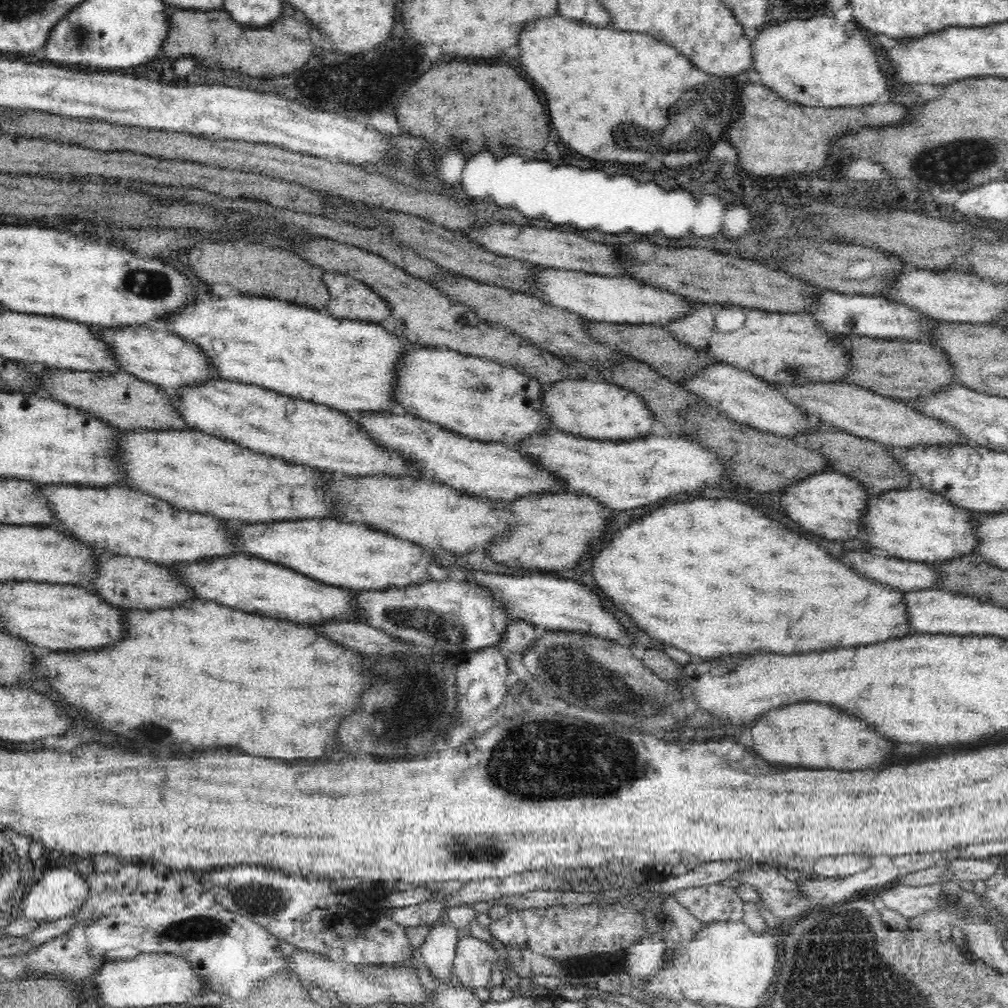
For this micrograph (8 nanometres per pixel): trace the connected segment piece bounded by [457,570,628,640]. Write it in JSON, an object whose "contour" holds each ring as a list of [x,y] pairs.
{"contour":[[[462,570],[457,576],[473,584],[477,582],[477,584],[486,585],[493,592],[493,596],[507,606],[507,612],[515,618],[515,621],[532,622],[541,628],[542,632],[580,632],[604,640],[628,638],[628,628],[624,628],[620,618],[608,608],[606,598],[584,582],[562,580],[562,578],[558,580],[558,578],[546,578],[546,576],[514,576],[514,574],[474,570]]]}

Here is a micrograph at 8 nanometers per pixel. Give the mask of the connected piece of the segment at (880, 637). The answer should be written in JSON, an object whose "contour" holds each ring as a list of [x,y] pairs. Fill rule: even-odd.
{"contour":[[[694,500],[694,502],[678,502],[678,504],[666,504],[660,510],[648,514],[646,518],[638,520],[636,524],[632,524],[630,528],[618,532],[618,536],[614,536],[614,540],[610,540],[610,544],[606,544],[606,548],[602,548],[602,552],[594,558],[594,574],[596,574],[596,582],[602,588],[602,592],[606,592],[606,598],[610,598],[618,610],[634,616],[636,624],[646,630],[652,638],[658,638],[670,646],[676,646],[680,650],[690,652],[692,656],[700,656],[702,658],[722,658],[722,656],[752,656],[752,654],[760,654],[760,652],[778,652],[778,654],[796,654],[796,652],[824,652],[824,650],[834,650],[834,646],[846,646],[846,648],[854,648],[854,646],[868,646],[868,644],[876,644],[876,642],[886,642],[890,638],[902,638],[912,634],[914,630],[911,616],[909,616],[909,604],[904,602],[905,593],[900,592],[894,587],[888,588],[882,582],[876,580],[868,580],[866,576],[862,576],[858,570],[850,568],[848,564],[840,562],[834,554],[830,554],[826,548],[822,548],[818,542],[794,532],[792,528],[784,526],[780,520],[770,518],[760,512],[756,514],[756,510],[748,504],[736,502],[736,500]]]}

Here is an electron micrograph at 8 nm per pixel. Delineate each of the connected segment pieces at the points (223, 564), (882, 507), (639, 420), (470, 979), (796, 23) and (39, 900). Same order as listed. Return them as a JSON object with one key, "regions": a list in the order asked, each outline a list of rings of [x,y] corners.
{"regions":[[[[246,551],[214,560],[180,564],[172,569],[197,590],[199,599],[227,604],[244,612],[310,627],[333,621],[364,622],[363,616],[359,616],[359,596],[353,590],[323,584],[286,565],[265,561]]],[[[919,487],[894,490],[886,492],[882,496],[872,495],[868,500],[868,508],[866,508],[862,523],[864,523],[864,530],[867,533],[866,542],[870,546],[884,549],[890,555],[904,560],[936,564],[976,553],[976,548],[978,548],[976,521],[974,521],[976,516],[977,512],[956,505],[954,501],[948,500],[948,497],[942,493],[931,491],[926,487]]],[[[581,377],[560,380],[554,386],[544,386],[546,413],[552,417],[552,426],[568,433],[600,440],[629,440],[654,434],[656,415],[646,398],[616,383],[589,381]]],[[[462,934],[456,946],[453,970],[466,988],[488,987],[494,964],[502,958],[496,942]]],[[[830,16],[810,18],[810,20],[790,20],[786,24],[776,24],[758,34],[752,42],[752,58],[754,68],[762,76],[766,88],[780,92],[784,100],[804,104],[804,106],[858,106],[858,104],[872,104],[886,92],[886,80],[878,68],[874,50],[870,42],[862,36],[862,32],[847,21],[846,28],[838,26],[837,20],[830,20]]],[[[52,868],[50,872],[39,870],[34,886],[29,891],[30,894],[24,902],[26,916],[30,916],[30,919],[58,920],[70,916],[90,896],[90,881],[88,877],[64,868]]]]}

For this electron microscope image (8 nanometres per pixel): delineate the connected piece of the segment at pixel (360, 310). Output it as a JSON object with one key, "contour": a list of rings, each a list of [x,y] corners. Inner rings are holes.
{"contour":[[[324,272],[330,300],[326,312],[333,317],[380,323],[394,314],[390,303],[370,285],[346,273]]]}

